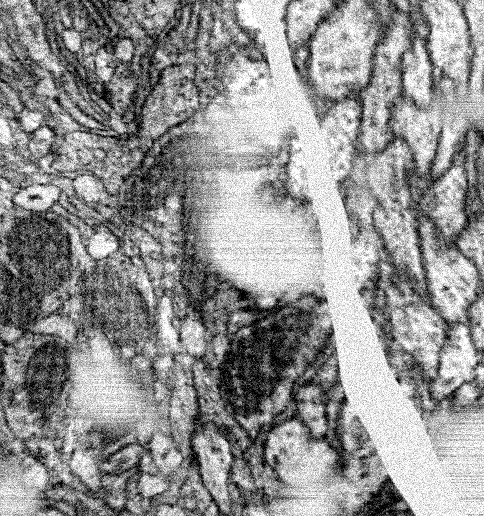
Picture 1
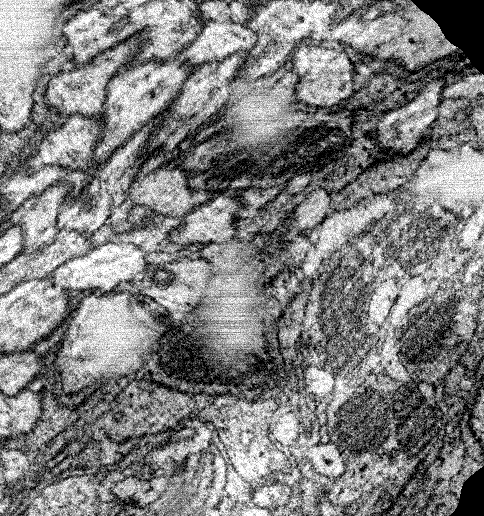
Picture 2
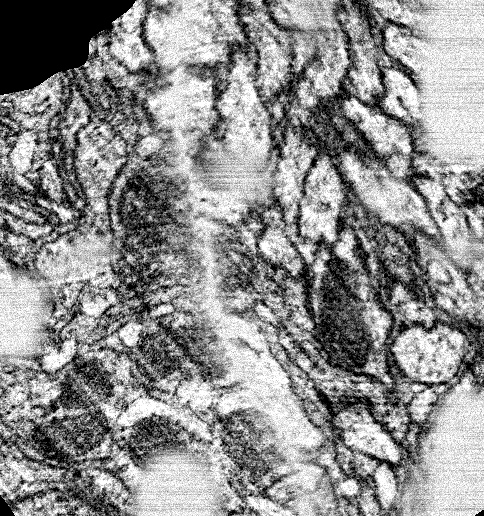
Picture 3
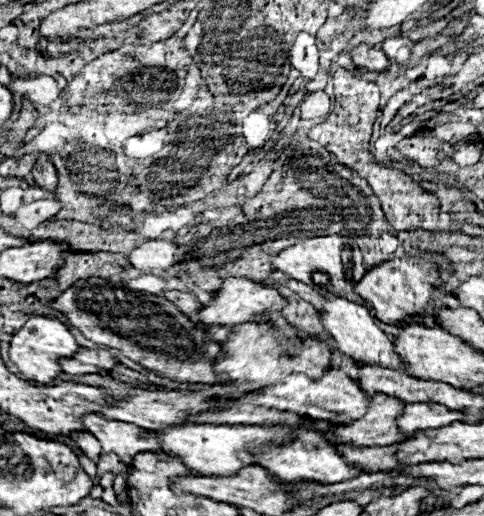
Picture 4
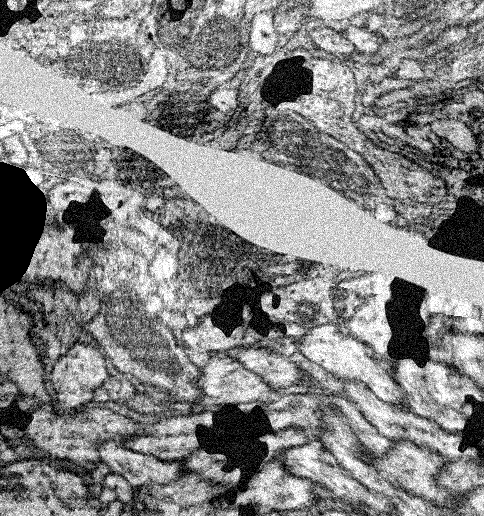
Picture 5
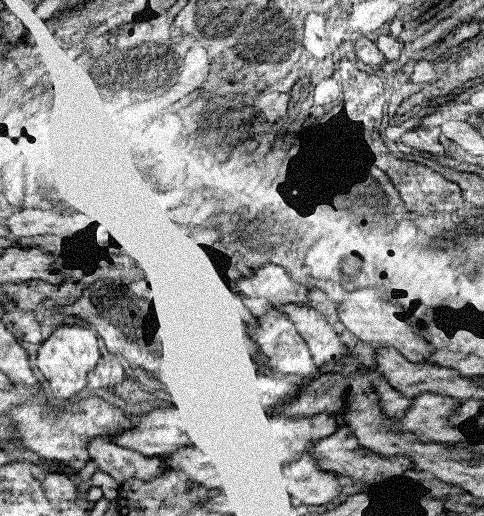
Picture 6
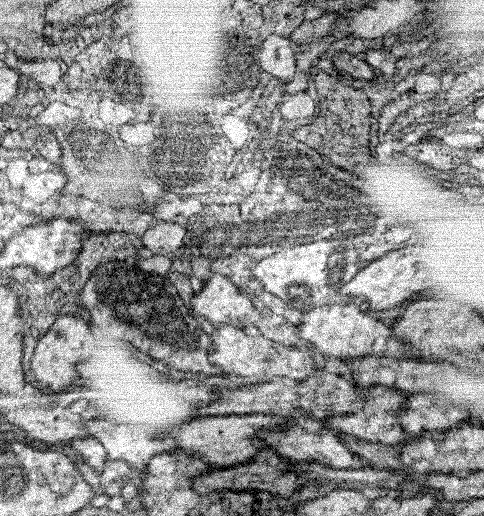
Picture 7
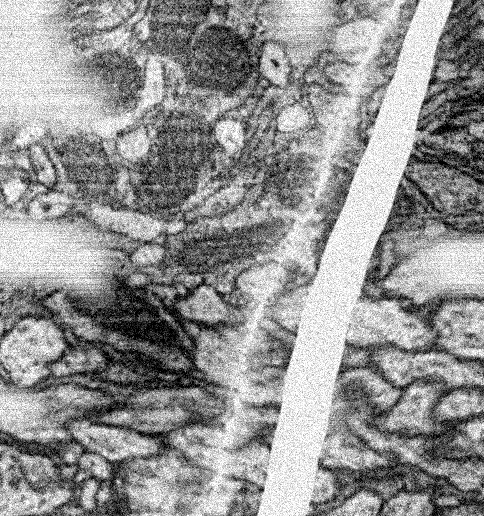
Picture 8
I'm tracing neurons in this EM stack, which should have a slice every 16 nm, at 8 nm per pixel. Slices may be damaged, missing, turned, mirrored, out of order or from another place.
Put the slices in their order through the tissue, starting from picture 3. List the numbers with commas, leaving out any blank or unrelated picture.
3, 6, 5, 8, 2, 1, 4, 7

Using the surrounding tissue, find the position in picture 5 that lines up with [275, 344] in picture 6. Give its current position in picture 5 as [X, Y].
[219, 385]

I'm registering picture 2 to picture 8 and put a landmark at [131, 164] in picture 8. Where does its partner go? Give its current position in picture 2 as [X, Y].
[376, 282]

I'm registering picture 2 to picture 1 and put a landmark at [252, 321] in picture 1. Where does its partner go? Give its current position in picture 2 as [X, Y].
[249, 191]

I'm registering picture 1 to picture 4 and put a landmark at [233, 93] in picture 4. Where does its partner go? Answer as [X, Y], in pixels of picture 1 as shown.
[68, 275]

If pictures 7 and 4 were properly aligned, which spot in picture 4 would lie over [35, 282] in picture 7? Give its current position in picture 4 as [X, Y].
[10, 289]

